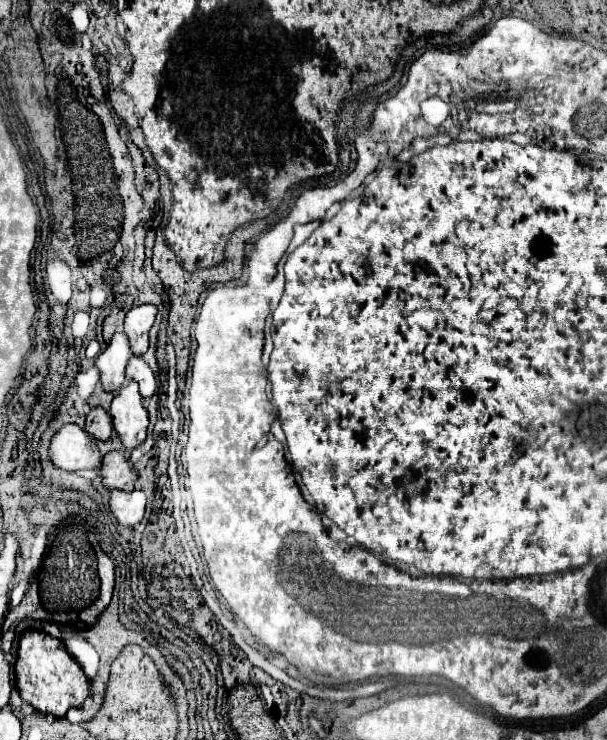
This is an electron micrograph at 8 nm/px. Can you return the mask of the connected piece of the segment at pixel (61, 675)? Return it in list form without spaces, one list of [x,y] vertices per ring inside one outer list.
[[[25,631],[19,639],[15,683],[23,701],[33,705],[37,711],[51,713],[55,717],[65,717],[71,707],[81,707],[89,695],[89,681],[83,669],[75,663],[59,639],[43,631]]]

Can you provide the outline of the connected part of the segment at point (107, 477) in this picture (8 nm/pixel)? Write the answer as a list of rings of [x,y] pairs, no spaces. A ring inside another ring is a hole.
[[[111,451],[105,455],[101,477],[107,489],[121,489],[121,491],[133,491],[137,481],[137,473],[125,451]]]

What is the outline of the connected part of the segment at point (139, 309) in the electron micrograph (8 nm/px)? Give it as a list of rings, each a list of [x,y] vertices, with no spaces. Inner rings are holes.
[[[137,305],[125,317],[125,335],[131,343],[133,355],[143,355],[149,347],[149,329],[153,327],[157,307],[155,305]]]

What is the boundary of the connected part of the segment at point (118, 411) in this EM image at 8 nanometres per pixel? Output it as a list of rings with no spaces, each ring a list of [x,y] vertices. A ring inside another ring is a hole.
[[[127,383],[111,403],[113,433],[123,443],[127,453],[139,447],[147,437],[147,409],[141,405],[141,395],[135,383]]]

